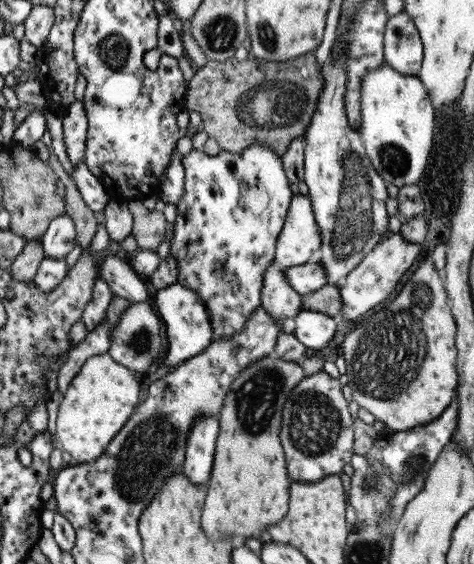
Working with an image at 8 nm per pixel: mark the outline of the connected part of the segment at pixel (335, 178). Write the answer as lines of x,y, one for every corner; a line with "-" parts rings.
336,57
330,63
330,73
326,75
326,85
322,95
317,99
315,112
310,117
309,126
305,131
305,159
303,164
304,179
309,189
314,215
321,231
322,258
321,266
327,275
328,285
340,287
343,279
366,257
380,241
388,229
388,211
386,200
389,198
386,187
388,184
378,175
370,162
364,140
358,129
354,129
349,122
346,108
346,59

